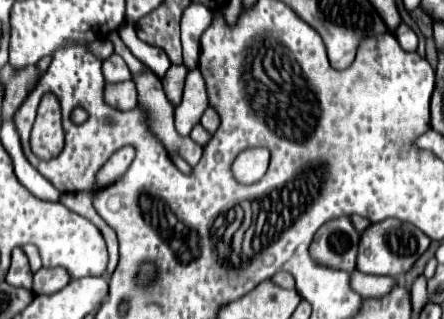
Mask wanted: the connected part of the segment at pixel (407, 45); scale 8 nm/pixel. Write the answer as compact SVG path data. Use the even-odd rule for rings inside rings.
M401 23L401 25L397 27L395 37L397 37L401 49L407 49L407 51L415 51L415 49L417 49L417 35L415 35L405 23Z

